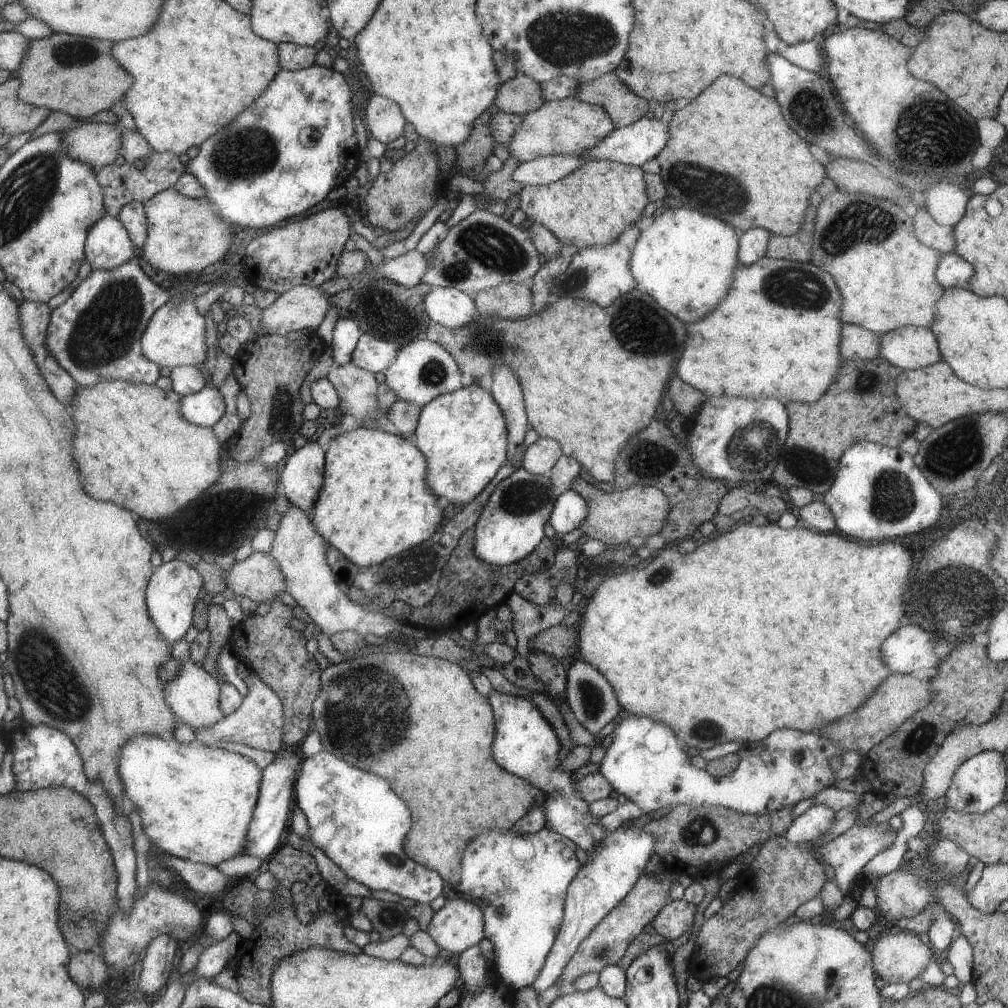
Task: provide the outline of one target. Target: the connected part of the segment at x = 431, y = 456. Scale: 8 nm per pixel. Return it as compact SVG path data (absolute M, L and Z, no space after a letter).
M471 381L470 384L465 385L464 388L456 389L455 391L437 396L430 403L425 404L422 407L421 413L419 414L418 424L415 430L416 434L416 447L423 452L423 455L427 459L427 483L431 486L431 491L436 496L444 496L451 500L452 504L468 504L475 496L478 496L486 485L496 476L496 472L500 470L502 464L507 460L507 448L508 441L510 440L510 431L507 424L506 414L503 409L500 408L498 401L492 398L492 393L488 394L488 389L485 383Z

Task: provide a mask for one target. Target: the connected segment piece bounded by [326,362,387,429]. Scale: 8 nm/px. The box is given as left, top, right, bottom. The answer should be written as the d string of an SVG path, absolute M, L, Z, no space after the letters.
M351 362L335 365L326 376L337 390L338 408L345 415L352 416L358 426L367 429L378 429L387 417L387 410L381 407L377 398L379 384L374 376Z

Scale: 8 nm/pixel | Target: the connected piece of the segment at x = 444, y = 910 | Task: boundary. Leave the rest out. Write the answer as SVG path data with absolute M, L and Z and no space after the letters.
M464 898L447 899L444 906L433 912L428 922L427 932L440 949L450 950L454 956L459 956L467 948L479 944L486 935L485 924L482 924L482 913L479 905Z

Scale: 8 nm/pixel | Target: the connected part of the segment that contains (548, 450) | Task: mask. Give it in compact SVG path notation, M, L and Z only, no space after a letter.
M540 437L526 448L521 467L536 475L548 475L553 464L563 455L561 444L548 437Z

